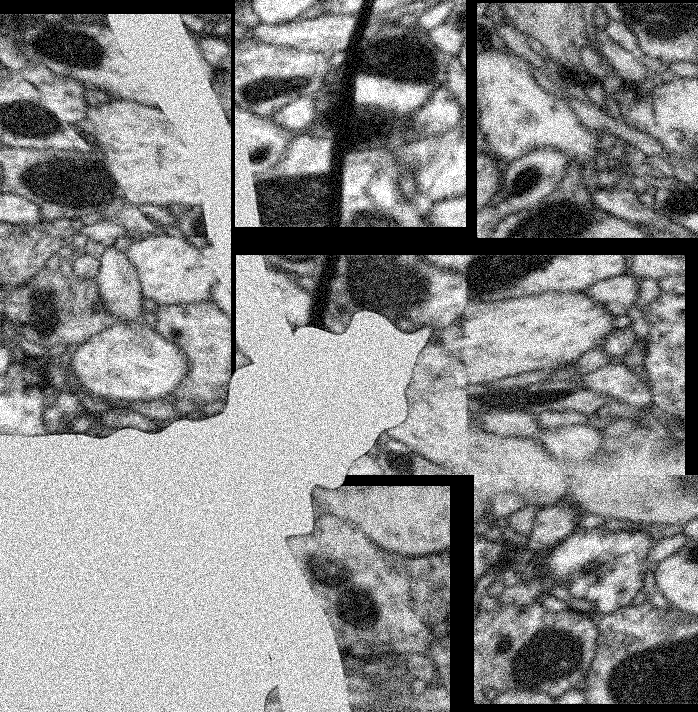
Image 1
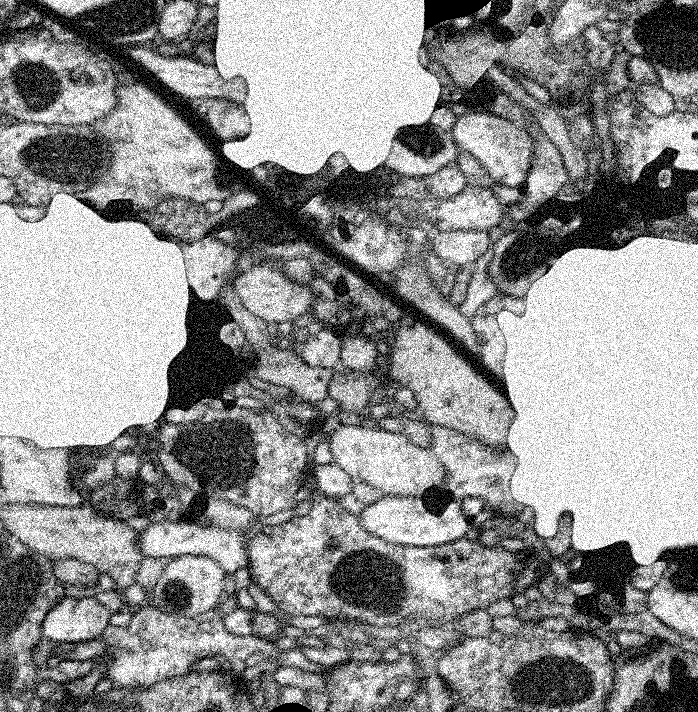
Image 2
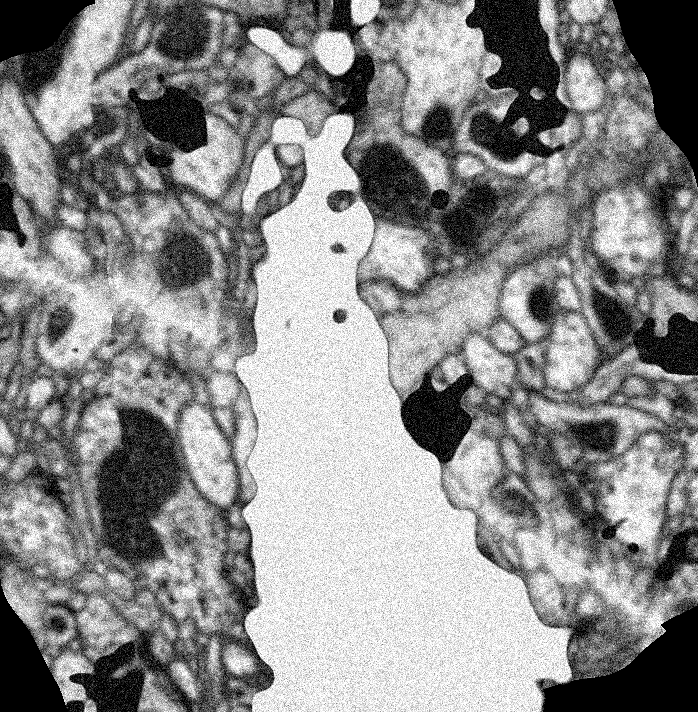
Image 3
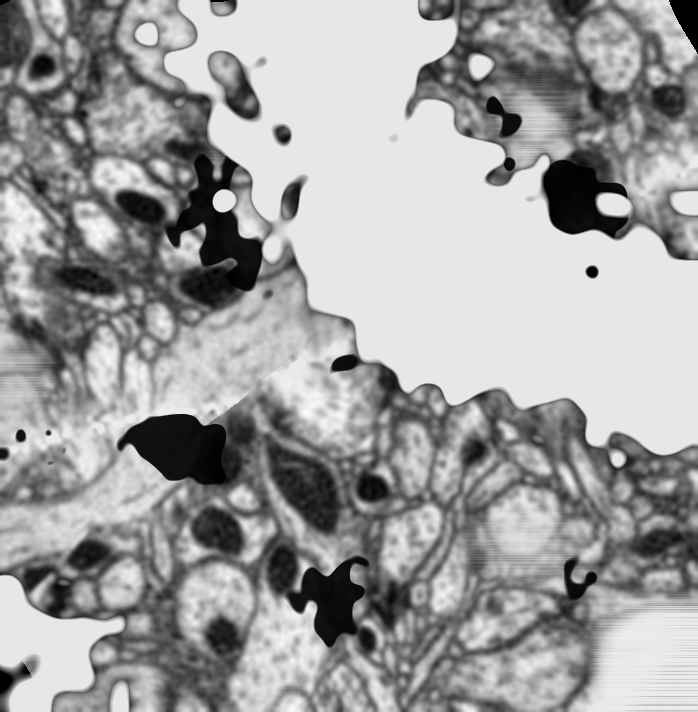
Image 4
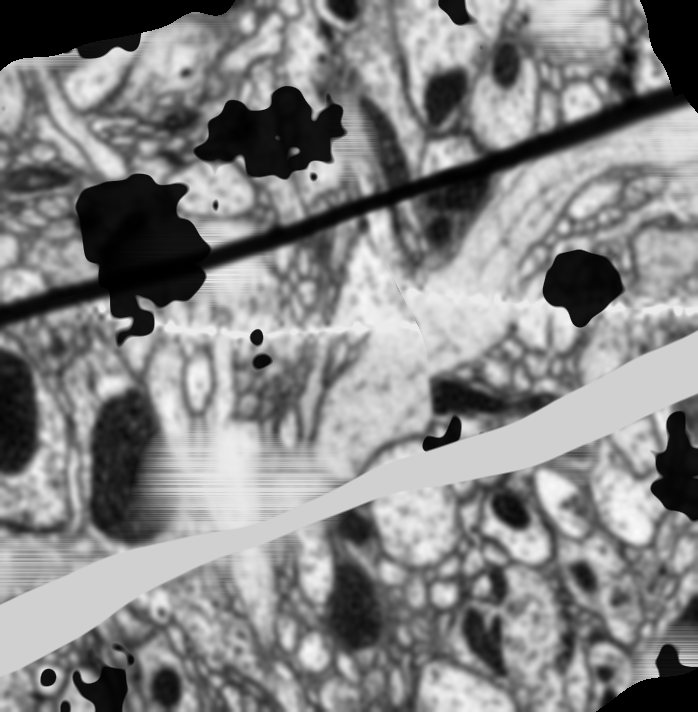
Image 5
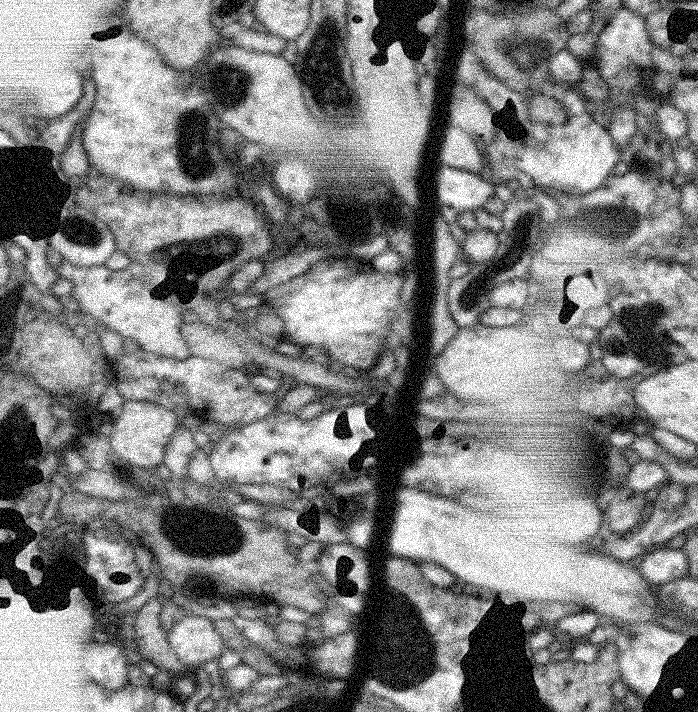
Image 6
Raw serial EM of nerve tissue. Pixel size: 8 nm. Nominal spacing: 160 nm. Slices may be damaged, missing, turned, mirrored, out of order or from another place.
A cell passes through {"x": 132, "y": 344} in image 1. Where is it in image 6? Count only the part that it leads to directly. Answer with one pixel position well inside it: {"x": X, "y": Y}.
{"x": 140, "y": 436}

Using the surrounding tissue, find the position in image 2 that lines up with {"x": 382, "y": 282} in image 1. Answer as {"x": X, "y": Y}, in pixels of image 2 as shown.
{"x": 419, "y": 278}

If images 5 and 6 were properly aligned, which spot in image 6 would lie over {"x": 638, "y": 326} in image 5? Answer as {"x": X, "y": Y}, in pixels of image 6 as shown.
{"x": 471, "y": 70}

